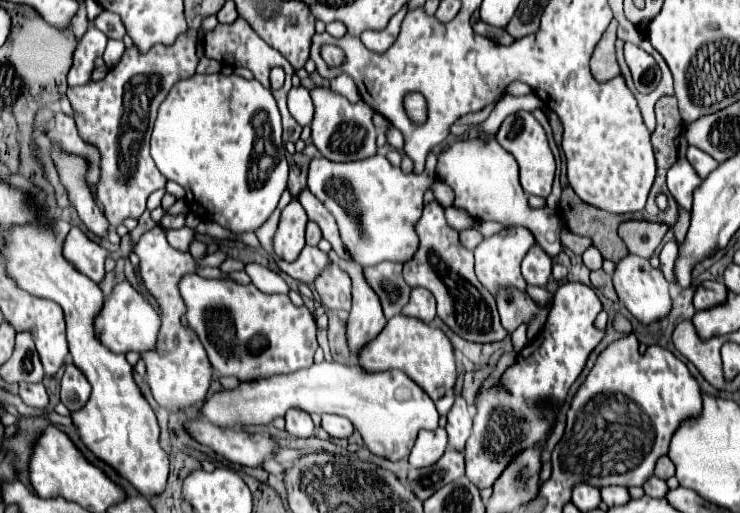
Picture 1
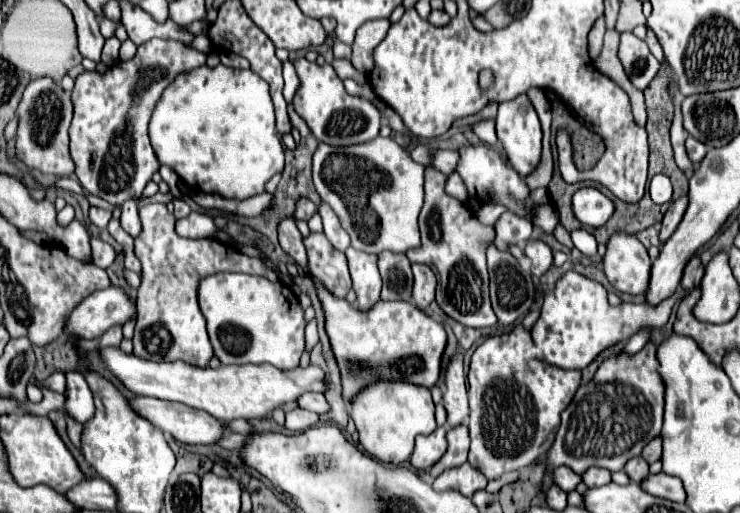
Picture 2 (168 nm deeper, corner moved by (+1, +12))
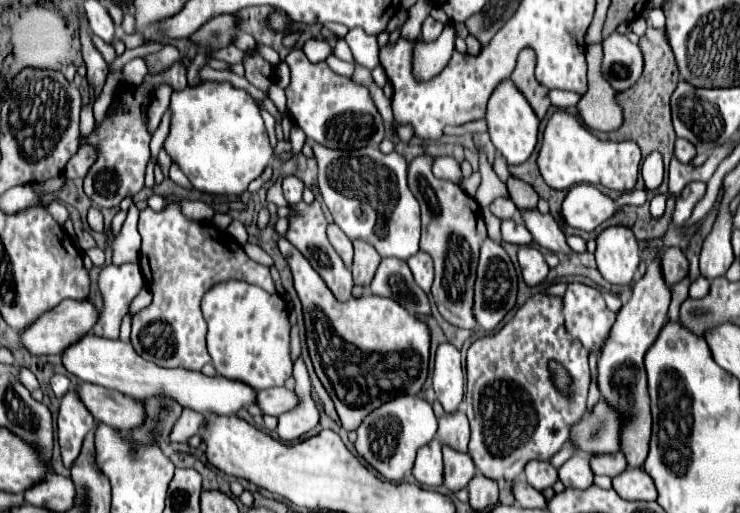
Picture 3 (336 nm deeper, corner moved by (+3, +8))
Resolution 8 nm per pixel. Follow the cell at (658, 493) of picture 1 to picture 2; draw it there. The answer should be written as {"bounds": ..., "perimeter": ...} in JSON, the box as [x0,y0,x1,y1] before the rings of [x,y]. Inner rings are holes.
{"bounds":[624,458,650,484],"perimeter":[[[636,458],[636,460],[630,460],[624,468],[624,472],[630,476],[630,480],[642,484],[648,476],[650,476],[650,468],[648,468],[648,462],[644,462],[642,458]]]}

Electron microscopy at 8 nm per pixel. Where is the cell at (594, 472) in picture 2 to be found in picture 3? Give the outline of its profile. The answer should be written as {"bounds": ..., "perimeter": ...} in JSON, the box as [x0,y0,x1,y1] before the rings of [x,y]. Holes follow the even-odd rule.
{"bounds":[558,454,594,488],"perimeter":[[[576,454],[572,456],[568,462],[562,464],[562,468],[558,468],[558,480],[568,488],[588,488],[592,486],[592,478],[594,474],[590,472],[590,466],[586,464],[586,458]]]}

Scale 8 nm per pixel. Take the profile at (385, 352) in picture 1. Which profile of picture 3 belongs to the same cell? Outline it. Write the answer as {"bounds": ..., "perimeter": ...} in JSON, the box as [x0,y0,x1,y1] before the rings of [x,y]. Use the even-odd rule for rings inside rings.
{"bounds":[278,240,430,430],"perimeter":[[[278,240],[278,250],[292,270],[294,288],[302,302],[306,346],[314,372],[330,394],[342,428],[356,430],[370,412],[388,400],[420,394],[428,376],[430,356],[430,332],[426,324],[392,298],[366,294],[340,302],[288,240]]]}

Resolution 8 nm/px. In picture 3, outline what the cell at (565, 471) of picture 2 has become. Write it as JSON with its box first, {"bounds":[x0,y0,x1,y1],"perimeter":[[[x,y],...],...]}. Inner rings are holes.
{"bounds":[524,460,558,490],"perimeter":[[[530,460],[526,466],[524,466],[524,474],[526,474],[526,482],[536,488],[536,490],[544,490],[544,488],[550,488],[558,478],[556,478],[556,468],[546,462],[538,462],[538,460]]]}

